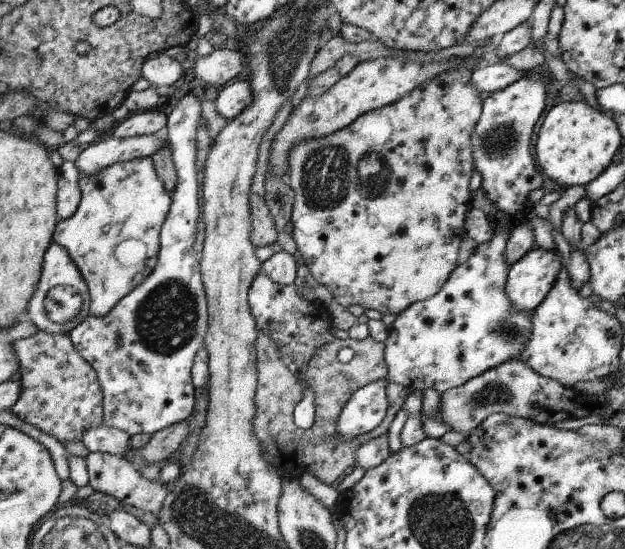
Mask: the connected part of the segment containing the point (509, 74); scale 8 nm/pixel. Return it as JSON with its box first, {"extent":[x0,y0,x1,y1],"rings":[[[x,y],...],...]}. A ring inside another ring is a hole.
{"extent":[472,60,524,95],"rings":[[[501,60],[474,71],[472,81],[478,90],[489,95],[496,91],[503,91],[507,86],[519,81],[524,75],[521,70]]]}

